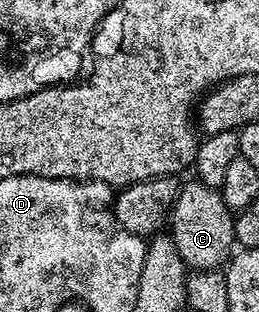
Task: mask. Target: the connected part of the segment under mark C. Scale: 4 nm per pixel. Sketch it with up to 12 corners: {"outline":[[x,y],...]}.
{"outline":[[181,185],[170,233],[185,266],[214,270],[237,245],[219,190]]}

